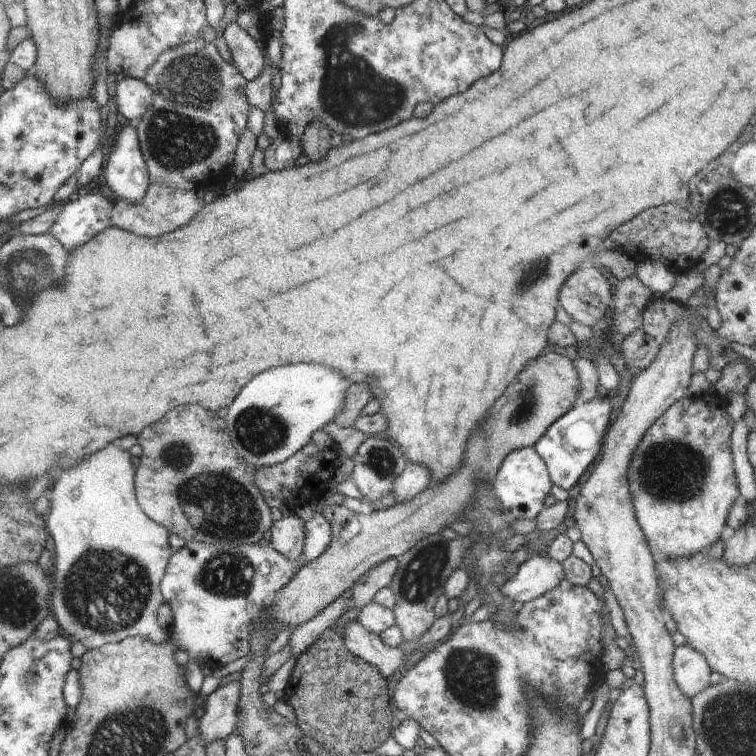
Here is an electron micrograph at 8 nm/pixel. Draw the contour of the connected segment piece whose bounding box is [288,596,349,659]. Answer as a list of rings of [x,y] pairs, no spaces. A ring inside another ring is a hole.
[[[340,596],[320,614],[302,623],[302,626],[293,628],[293,632],[289,632],[288,640],[291,656],[297,659],[316,639],[322,637],[324,632],[333,628],[348,608],[348,600]]]

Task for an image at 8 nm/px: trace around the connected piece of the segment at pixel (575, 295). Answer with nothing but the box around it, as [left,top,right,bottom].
[559,265,614,328]

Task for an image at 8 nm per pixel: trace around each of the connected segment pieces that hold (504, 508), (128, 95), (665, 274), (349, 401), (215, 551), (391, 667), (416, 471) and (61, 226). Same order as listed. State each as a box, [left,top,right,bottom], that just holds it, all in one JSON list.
[[492,447,553,524],[114,76,154,123],[635,259,682,296],[333,382,372,428],[160,509,332,664],[344,620,406,679],[392,462,430,504],[49,191,112,253]]

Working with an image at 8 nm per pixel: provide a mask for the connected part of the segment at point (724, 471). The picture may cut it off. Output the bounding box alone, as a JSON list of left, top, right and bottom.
[628,394,740,559]

